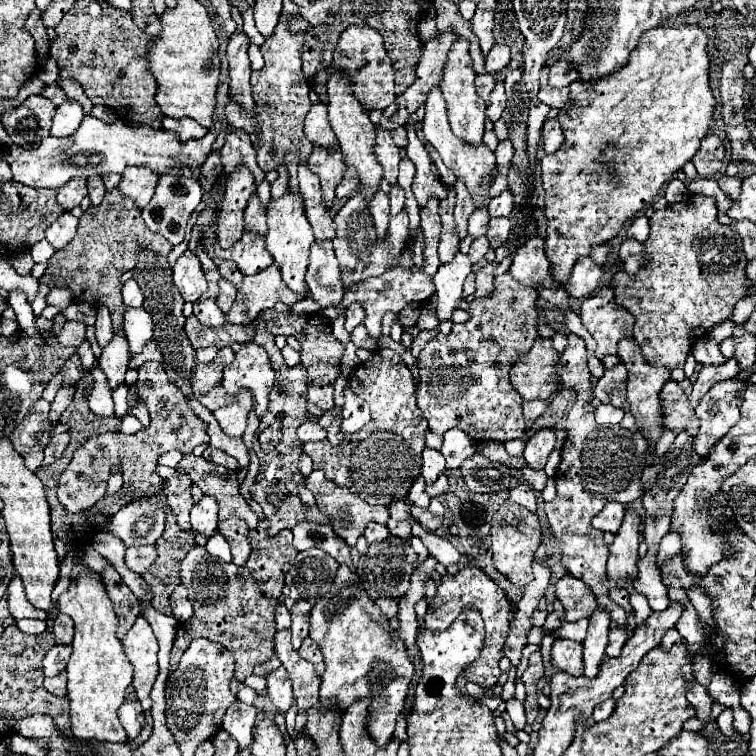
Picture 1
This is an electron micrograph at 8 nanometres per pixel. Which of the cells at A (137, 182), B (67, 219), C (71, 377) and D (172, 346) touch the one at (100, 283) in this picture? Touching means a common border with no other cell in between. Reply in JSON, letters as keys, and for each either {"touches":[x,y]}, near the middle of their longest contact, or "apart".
{"A":{"touches":[129,198]},"B":{"touches":[72,238]},"C":"apart","D":{"touches":[152,251]}}

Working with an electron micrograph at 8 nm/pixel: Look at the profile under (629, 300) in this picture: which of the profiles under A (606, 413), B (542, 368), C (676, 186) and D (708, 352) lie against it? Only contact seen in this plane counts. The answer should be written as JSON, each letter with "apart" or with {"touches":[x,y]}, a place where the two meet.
{"A":"apart","B":"apart","C":{"touches":[680,200]},"D":{"touches":[695,341]}}

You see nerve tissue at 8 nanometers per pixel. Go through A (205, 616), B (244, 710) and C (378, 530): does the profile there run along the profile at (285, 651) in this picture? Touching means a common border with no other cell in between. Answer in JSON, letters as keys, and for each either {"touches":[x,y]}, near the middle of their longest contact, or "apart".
{"A":{"touches":[273,642]},"B":"apart","C":"apart"}

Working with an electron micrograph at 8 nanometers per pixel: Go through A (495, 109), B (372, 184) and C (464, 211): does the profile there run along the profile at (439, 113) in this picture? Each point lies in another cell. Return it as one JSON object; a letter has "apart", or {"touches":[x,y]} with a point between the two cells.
{"A":"apart","B":"apart","C":{"touches":[468,191]}}

